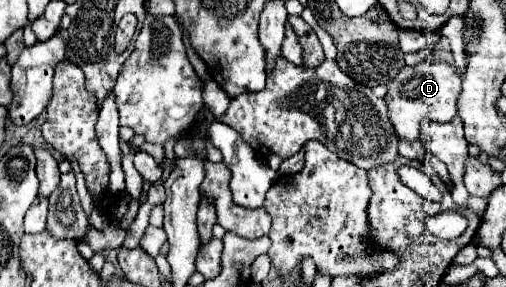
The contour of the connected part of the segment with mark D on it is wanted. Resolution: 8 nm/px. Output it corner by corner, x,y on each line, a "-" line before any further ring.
425,59
423,63
415,65
415,67
403,67
399,71
399,75
387,83
387,109
389,109
389,119
395,127
395,131
401,135
401,139
407,141
415,141
419,139
421,133
421,123
425,119
433,119
437,123
447,123
449,119
453,119
457,115
455,109
455,101
461,89
461,75
457,73
457,69
453,65
449,65
447,61
435,61
429,63
429,59

